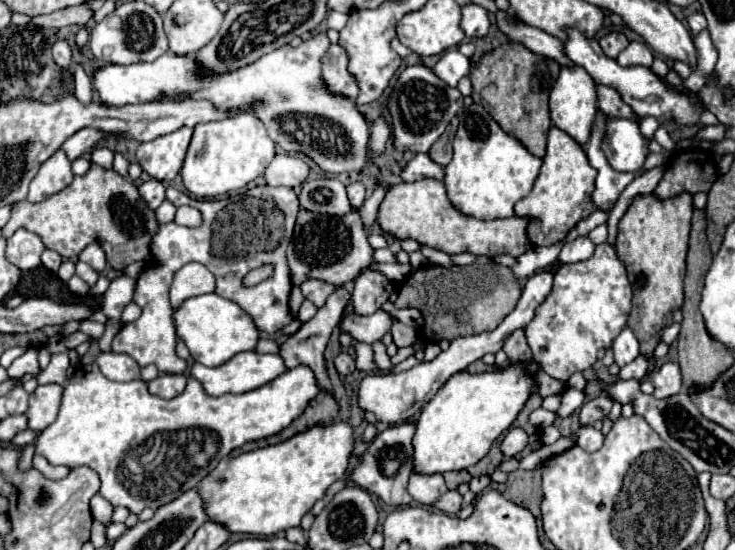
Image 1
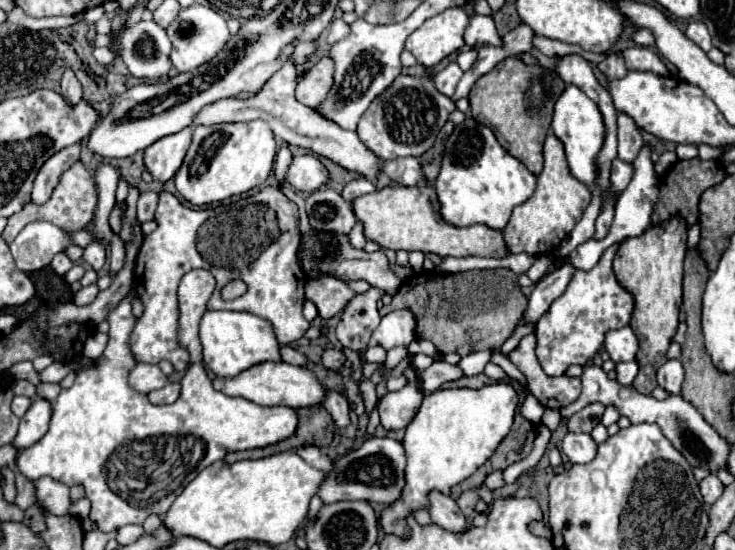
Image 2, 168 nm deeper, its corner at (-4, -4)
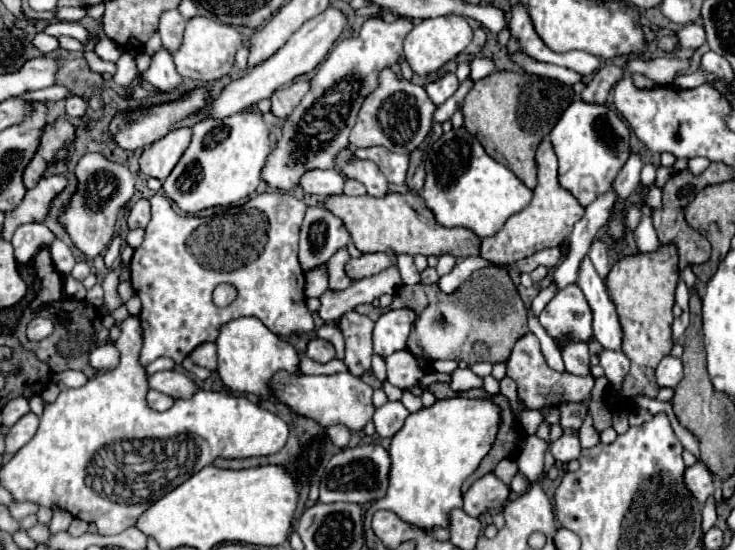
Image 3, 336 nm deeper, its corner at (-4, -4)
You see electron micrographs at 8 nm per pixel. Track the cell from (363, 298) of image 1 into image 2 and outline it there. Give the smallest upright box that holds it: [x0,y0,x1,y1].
[337,288,383,352]

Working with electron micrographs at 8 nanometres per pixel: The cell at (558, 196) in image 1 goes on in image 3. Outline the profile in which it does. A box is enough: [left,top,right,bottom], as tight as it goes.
[479,138,585,266]

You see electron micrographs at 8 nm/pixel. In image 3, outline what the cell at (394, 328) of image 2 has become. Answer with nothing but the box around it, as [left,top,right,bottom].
[373,308,415,356]

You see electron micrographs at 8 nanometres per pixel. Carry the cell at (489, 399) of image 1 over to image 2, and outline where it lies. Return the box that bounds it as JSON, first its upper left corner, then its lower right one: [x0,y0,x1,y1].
[379,382,519,534]

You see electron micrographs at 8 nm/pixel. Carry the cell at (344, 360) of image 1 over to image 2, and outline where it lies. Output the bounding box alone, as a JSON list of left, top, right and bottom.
[323,348,347,372]

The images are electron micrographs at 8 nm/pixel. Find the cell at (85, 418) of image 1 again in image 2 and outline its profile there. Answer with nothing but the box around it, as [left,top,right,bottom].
[17,270,297,532]

